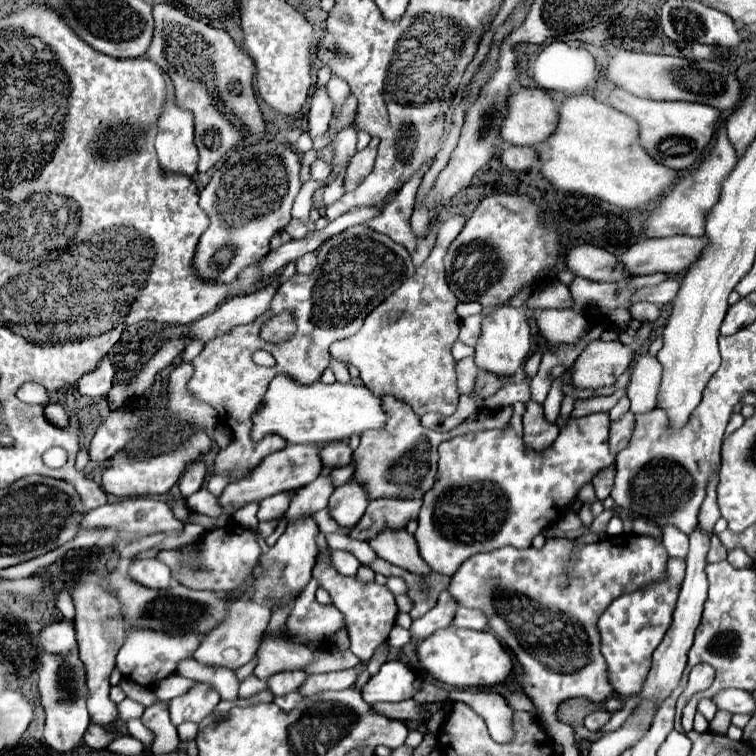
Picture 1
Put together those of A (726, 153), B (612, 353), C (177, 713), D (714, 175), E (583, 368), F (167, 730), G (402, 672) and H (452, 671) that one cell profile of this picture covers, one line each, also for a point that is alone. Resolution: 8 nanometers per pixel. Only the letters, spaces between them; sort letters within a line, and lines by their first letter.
A D
B E
C
F
G
H

